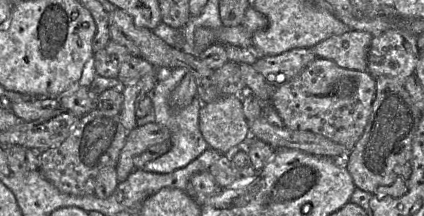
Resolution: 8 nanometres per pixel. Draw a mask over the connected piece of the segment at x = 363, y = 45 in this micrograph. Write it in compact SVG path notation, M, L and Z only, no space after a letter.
M351 30L323 40L311 50L317 57L332 60L342 68L368 72L367 54L372 39L369 32Z

